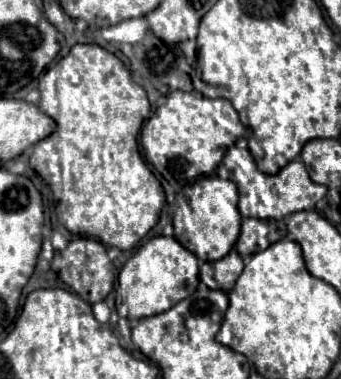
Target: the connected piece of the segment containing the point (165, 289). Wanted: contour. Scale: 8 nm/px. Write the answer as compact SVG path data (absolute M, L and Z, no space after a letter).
M155 236L147 240L121 268L115 288L115 307L119 316L147 318L173 308L191 296L199 284L197 256L183 248L173 236Z

